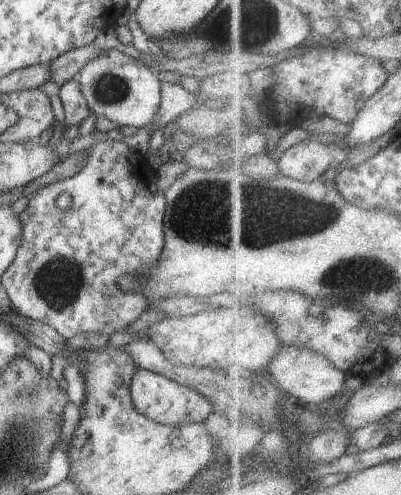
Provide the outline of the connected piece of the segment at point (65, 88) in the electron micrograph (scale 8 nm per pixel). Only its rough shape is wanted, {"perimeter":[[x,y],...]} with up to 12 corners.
{"perimeter":[[75,77],[62,83],[57,95],[66,126],[80,126],[90,108]]}

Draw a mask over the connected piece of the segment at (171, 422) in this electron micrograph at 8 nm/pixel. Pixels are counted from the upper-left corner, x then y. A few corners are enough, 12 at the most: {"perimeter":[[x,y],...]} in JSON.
{"perimeter":[[136,370],[136,412],[164,426],[204,423],[214,406],[191,387]]}

